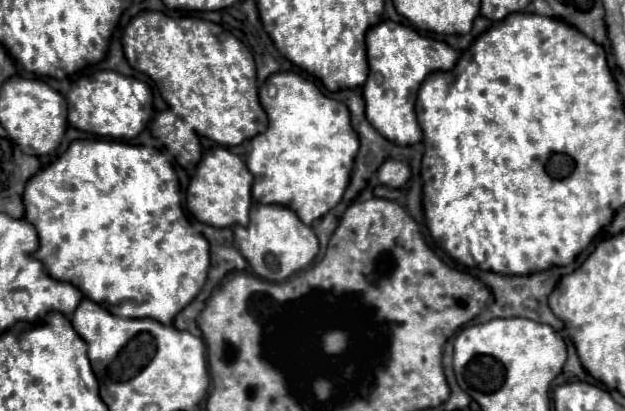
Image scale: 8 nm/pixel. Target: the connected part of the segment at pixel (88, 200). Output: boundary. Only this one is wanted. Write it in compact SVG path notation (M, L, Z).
M98 138L74 140L56 162L52 162L48 168L40 170L34 178L30 178L23 193L23 203L26 206L24 218L38 230L38 238L40 238L38 256L42 258L46 272L52 278L58 278L62 282L70 282L70 284L78 286L84 292L84 296L94 298L94 302L98 302L100 306L106 306L106 310L110 310L112 314L118 314L120 318L154 318L158 322L172 324L174 316L194 300L194 296L200 292L200 288L206 282L206 274L208 274L208 266L210 266L208 240L200 232L196 232L194 226L190 226L190 222L182 210L176 172L174 172L172 164L168 162L168 158L152 146L136 146L136 144L128 144L128 142L98 140Z

